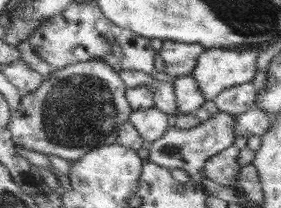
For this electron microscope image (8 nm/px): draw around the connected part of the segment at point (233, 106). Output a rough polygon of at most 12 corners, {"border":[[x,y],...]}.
{"border":[[252,82],[221,92],[214,99],[219,111],[235,116],[257,99]]}

